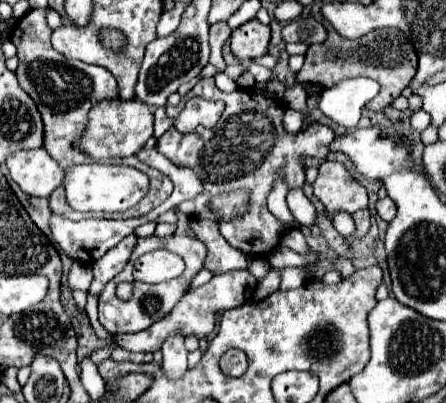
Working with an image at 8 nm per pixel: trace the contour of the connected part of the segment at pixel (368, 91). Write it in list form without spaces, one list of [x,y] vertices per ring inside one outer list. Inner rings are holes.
[[[346,79],[320,93],[318,109],[338,125],[354,129],[364,105],[380,87],[372,79]]]

